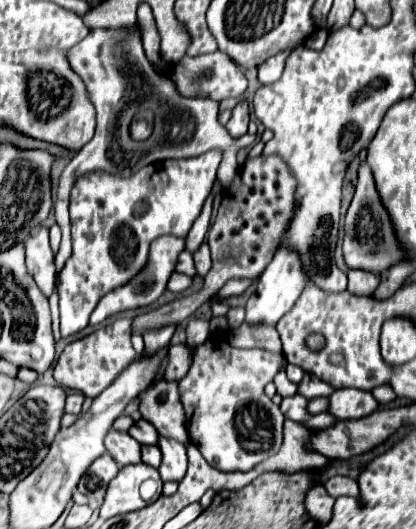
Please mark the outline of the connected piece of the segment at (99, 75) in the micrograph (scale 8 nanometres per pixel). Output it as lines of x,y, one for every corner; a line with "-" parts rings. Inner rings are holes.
98,28
90,30
90,34
78,42
74,48
66,52
70,68
80,76
86,86
88,98
96,108
96,134
94,138
70,160
64,168
58,194
54,202
56,222
62,228
62,244
56,254
56,264
64,264
72,254
70,242
70,216
68,216
68,196
74,180
92,170
104,170
114,176
128,178
138,172
144,164
152,164
168,158
192,158
200,156
212,148
220,148
224,152
224,160
218,168
218,180
226,188
232,182
232,176
238,170
236,152
256,138
246,134
242,138
232,138
228,130
218,122
218,102
204,98
182,98
172,80
168,76
160,76
154,72
142,50
140,34
128,36
126,28
-
144,110
154,112
154,134
146,142
134,142
128,136
128,124
132,118
144,114

